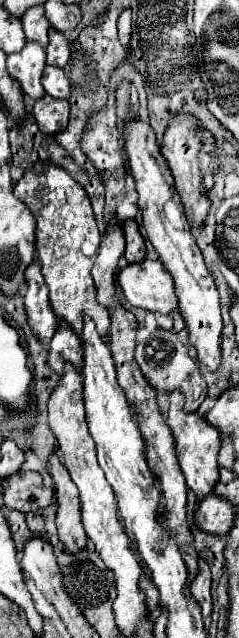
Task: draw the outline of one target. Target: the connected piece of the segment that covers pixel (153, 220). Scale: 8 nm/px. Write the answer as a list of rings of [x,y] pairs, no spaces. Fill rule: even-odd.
[[[130,113],[124,127],[124,151],[130,173],[136,183],[136,191],[140,195],[142,223],[148,239],[156,247],[164,267],[170,271],[176,283],[176,297],[180,303],[180,313],[186,321],[188,339],[198,351],[198,361],[206,365],[206,369],[216,371],[220,367],[220,341],[222,341],[222,317],[220,317],[220,297],[214,285],[210,271],[204,265],[204,257],[196,245],[196,239],[190,233],[190,225],[184,217],[184,207],[174,189],[174,177],[160,153],[160,145],[156,143],[154,129],[140,121],[136,113]]]

